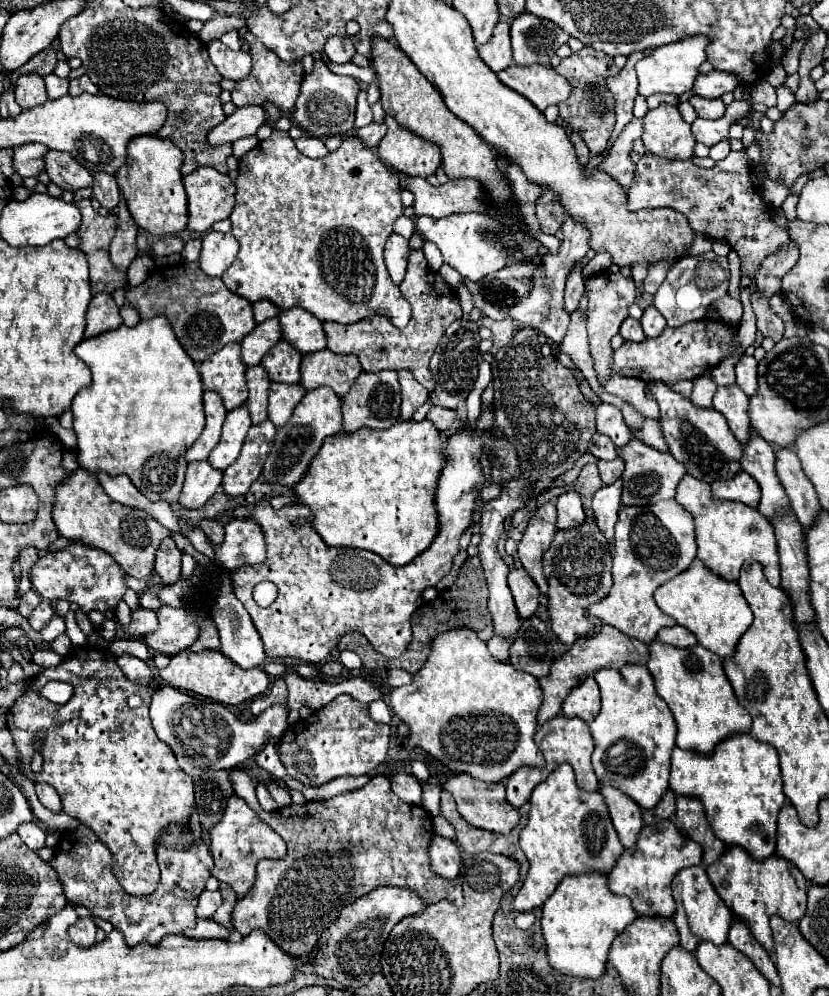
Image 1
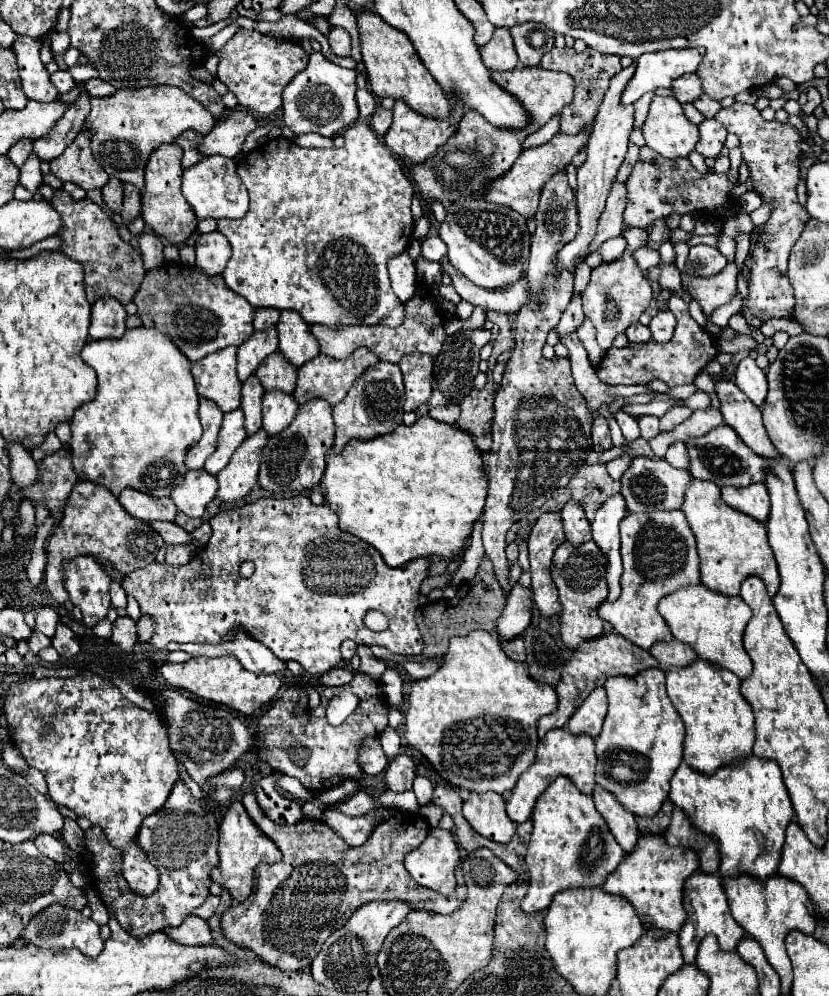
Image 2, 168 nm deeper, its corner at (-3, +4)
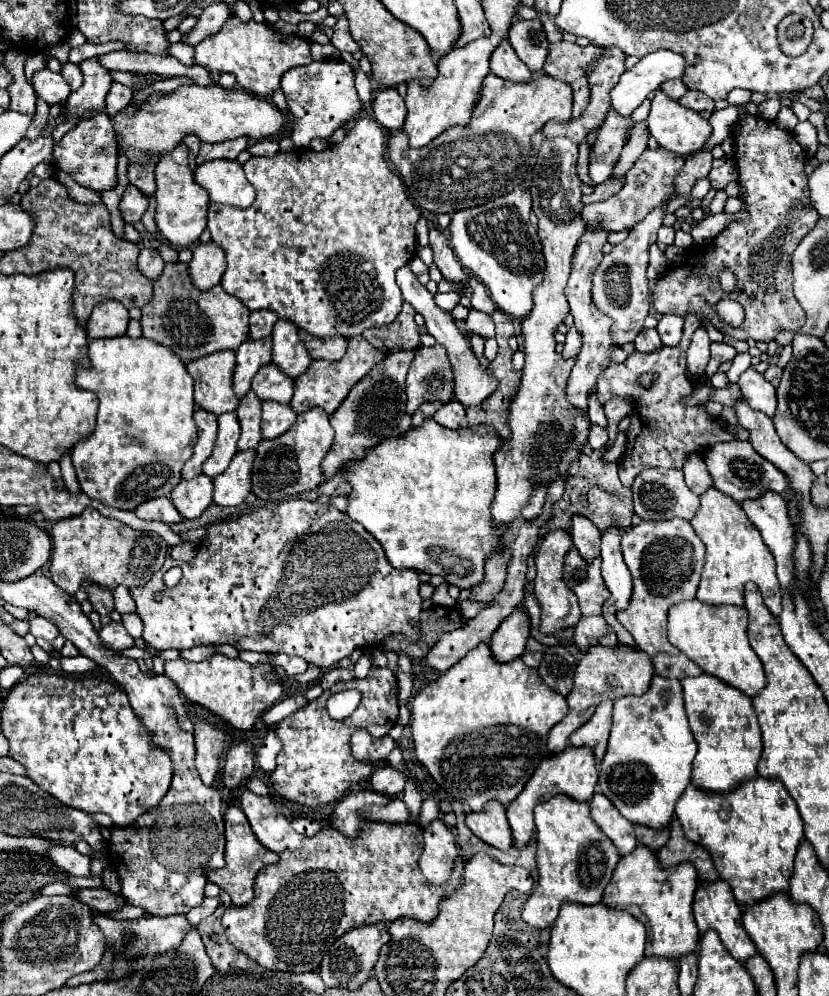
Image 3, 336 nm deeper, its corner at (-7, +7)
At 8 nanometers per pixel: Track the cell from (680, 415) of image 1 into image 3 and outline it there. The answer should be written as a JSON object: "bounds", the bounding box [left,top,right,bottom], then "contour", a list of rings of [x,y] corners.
{"bounds":[704,440,788,502],"contour":[[[730,440],[730,442],[712,444],[704,452],[704,462],[714,480],[714,488],[728,494],[736,502],[744,502],[748,498],[758,498],[766,490],[774,490],[774,492],[782,494],[788,488],[788,480],[784,480],[784,474],[774,464],[768,464],[768,460],[764,460],[752,448],[752,444],[748,440]]]}

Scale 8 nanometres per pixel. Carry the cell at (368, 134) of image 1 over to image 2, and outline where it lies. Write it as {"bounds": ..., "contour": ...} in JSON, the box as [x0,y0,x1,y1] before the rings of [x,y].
{"bounds":[370,107,392,137],"contour":[[[376,107],[370,123],[372,123],[372,129],[374,129],[380,137],[384,137],[386,131],[390,129],[390,125],[392,125],[392,111],[390,111],[390,109],[384,109],[384,107]]]}

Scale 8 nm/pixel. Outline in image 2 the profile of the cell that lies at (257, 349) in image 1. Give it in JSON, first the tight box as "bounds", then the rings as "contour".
{"bounds":[238,327,278,381],"contour":[[[274,327],[268,331],[252,333],[252,337],[238,347],[238,379],[246,381],[262,363],[262,359],[266,359],[276,351],[278,351],[278,335]]]}

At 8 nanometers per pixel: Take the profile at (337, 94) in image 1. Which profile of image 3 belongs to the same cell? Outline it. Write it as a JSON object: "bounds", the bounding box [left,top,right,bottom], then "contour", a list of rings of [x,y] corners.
{"bounds":[280,60,362,148],"contour":[[[322,60],[292,68],[282,76],[280,86],[292,114],[290,138],[296,148],[308,148],[312,138],[330,140],[330,136],[338,128],[346,126],[346,122],[352,120],[362,108],[354,88],[354,70],[344,60]]]}

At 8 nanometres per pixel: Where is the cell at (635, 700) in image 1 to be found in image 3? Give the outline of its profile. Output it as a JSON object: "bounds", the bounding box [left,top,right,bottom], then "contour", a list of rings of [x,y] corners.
{"bounds":[598,676,696,828],"contour":[[[654,676],[644,696],[620,696],[614,700],[614,722],[608,750],[600,762],[598,790],[634,824],[666,828],[676,800],[690,784],[696,742],[684,712],[678,680]]]}

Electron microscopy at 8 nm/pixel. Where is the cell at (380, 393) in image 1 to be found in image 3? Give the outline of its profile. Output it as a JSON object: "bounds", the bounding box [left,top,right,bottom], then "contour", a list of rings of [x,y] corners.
{"bounds":[322,352,414,480],"contour":[[[392,352],[388,354],[380,364],[376,364],[360,382],[354,384],[350,394],[344,398],[344,402],[338,406],[338,410],[330,416],[332,428],[336,432],[334,444],[328,452],[328,456],[322,460],[324,480],[340,472],[342,462],[356,460],[364,456],[364,450],[370,446],[380,444],[382,440],[396,434],[400,418],[406,414],[406,374],[410,368],[410,362],[414,358],[414,352]]]}

